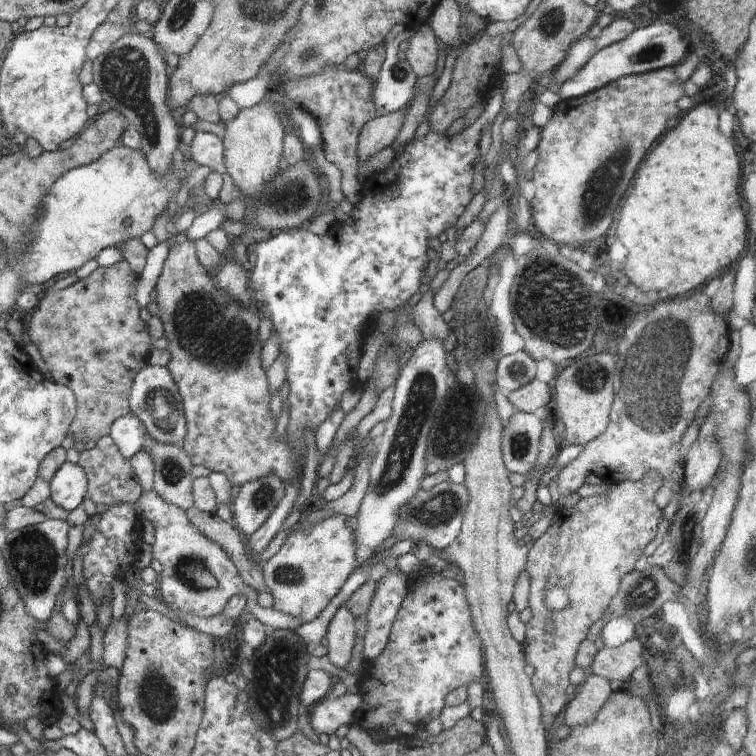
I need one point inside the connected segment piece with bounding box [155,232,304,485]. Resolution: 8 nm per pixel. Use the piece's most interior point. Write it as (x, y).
(213, 340)

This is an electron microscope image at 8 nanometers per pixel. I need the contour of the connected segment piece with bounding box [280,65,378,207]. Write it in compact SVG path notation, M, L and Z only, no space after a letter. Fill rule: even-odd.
M325 65L320 74L303 79L280 78L287 98L306 110L316 120L321 130L322 145L326 160L335 164L341 172L341 189L344 196L354 207L363 197L364 185L359 182L359 154L357 153L358 137L361 128L376 117L377 108L373 101L373 80L362 72L362 69Z

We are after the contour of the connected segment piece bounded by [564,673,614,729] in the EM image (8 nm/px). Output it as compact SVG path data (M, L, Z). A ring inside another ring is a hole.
M588 673L566 705L564 724L571 729L591 723L608 697L611 696L612 690L614 690L613 682Z

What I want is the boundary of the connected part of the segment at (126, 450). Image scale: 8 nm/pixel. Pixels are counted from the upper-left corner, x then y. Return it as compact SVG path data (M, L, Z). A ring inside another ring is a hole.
M128 414L117 418L110 428L109 435L124 458L132 458L143 449L147 430L136 415Z

